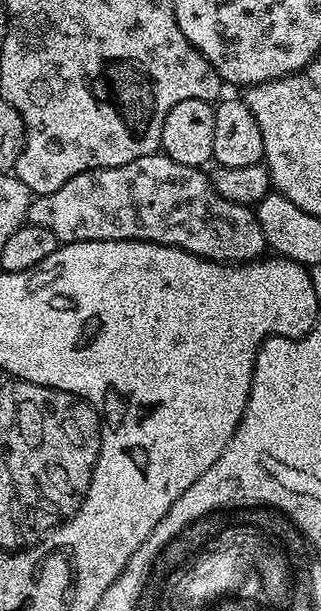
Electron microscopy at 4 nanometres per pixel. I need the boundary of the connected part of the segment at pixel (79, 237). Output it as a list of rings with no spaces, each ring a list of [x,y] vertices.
[[[164,154],[135,158],[135,162],[127,162],[123,166],[115,166],[114,168],[92,168],[83,174],[75,174],[75,178],[63,182],[63,186],[59,186],[59,190],[51,190],[51,194],[33,196],[29,202],[27,220],[30,224],[44,226],[46,230],[51,230],[51,234],[55,234],[55,238],[61,244],[103,242],[104,240],[142,240],[148,244],[166,244],[172,248],[182,248],[191,254],[202,256],[204,260],[215,260],[218,264],[243,264],[264,257],[267,252],[263,230],[260,229],[260,224],[257,221],[257,213],[250,205],[240,204],[239,202],[227,202],[227,198],[223,198],[223,194],[219,194],[215,190],[208,171],[205,172],[205,170],[201,168],[183,166],[183,162],[175,162],[171,157]]]

